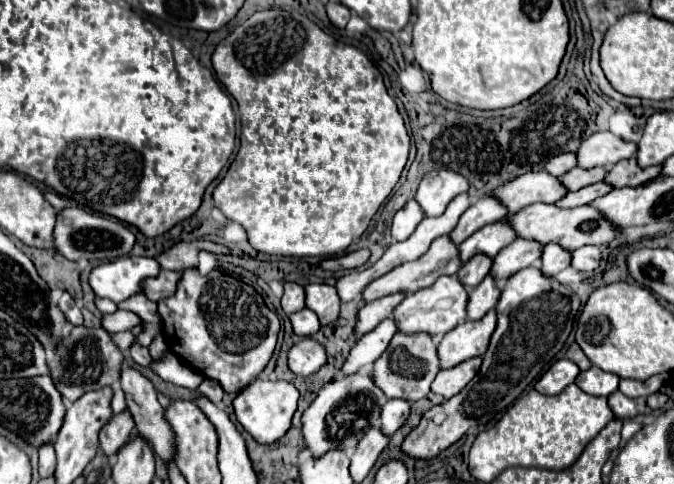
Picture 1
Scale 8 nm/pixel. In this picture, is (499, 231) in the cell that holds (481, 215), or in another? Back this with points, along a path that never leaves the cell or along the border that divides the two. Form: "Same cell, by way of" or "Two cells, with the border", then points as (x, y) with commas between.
Two cells, with the border (459, 245), (466, 238), (474, 234), (476, 230), (507, 217)

